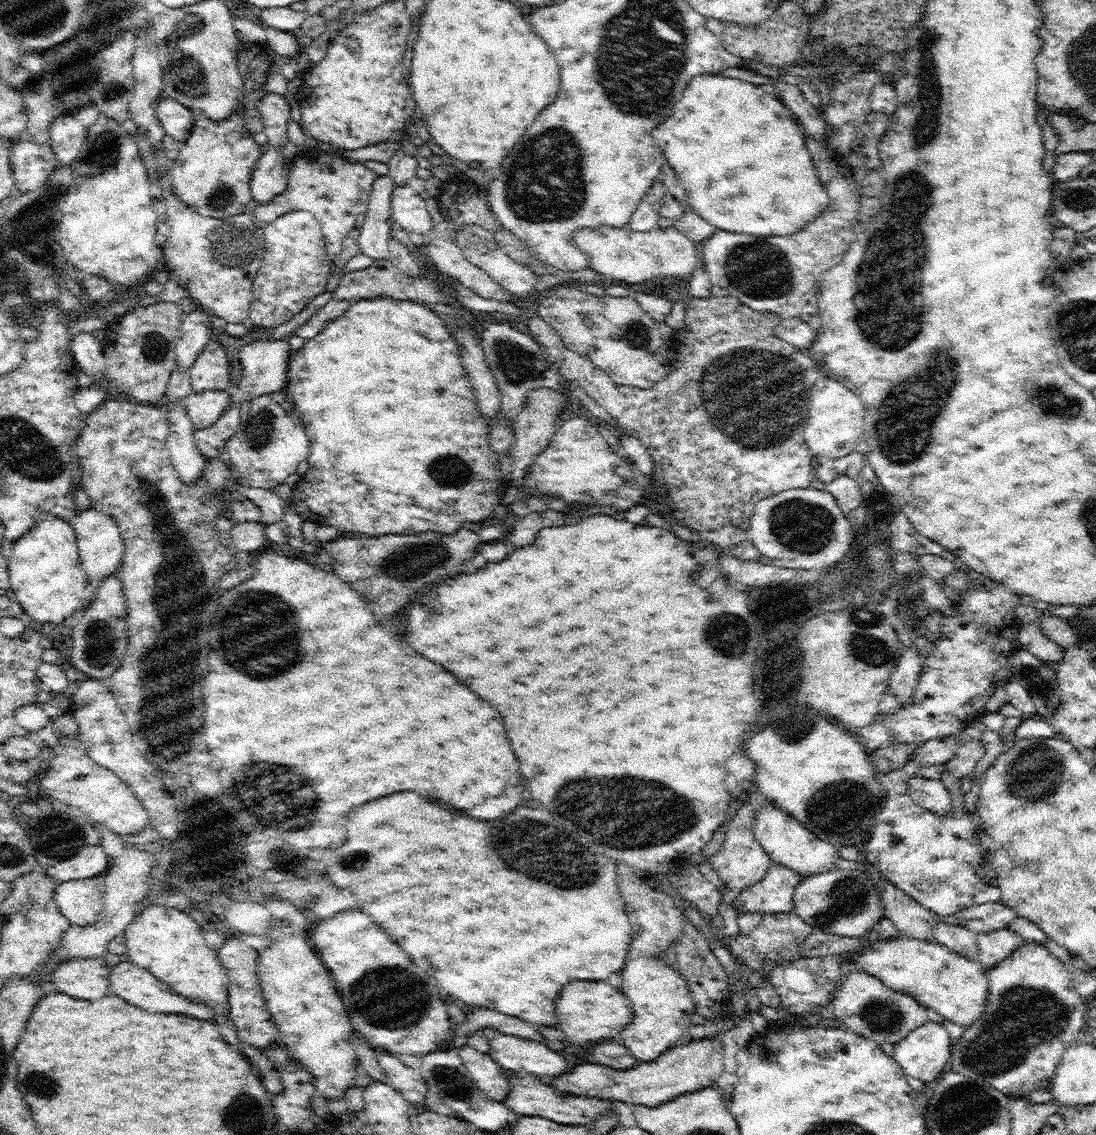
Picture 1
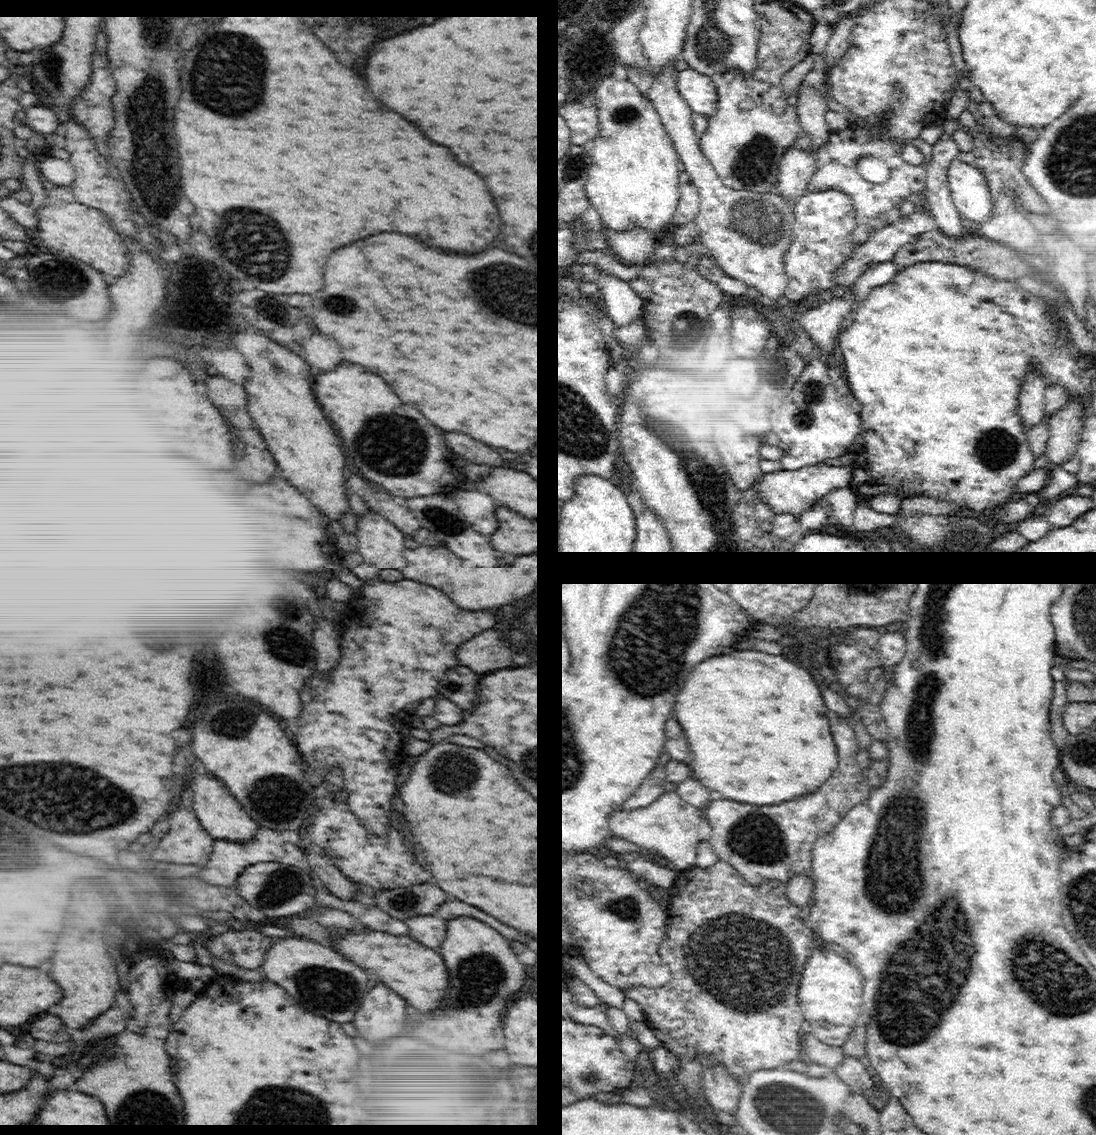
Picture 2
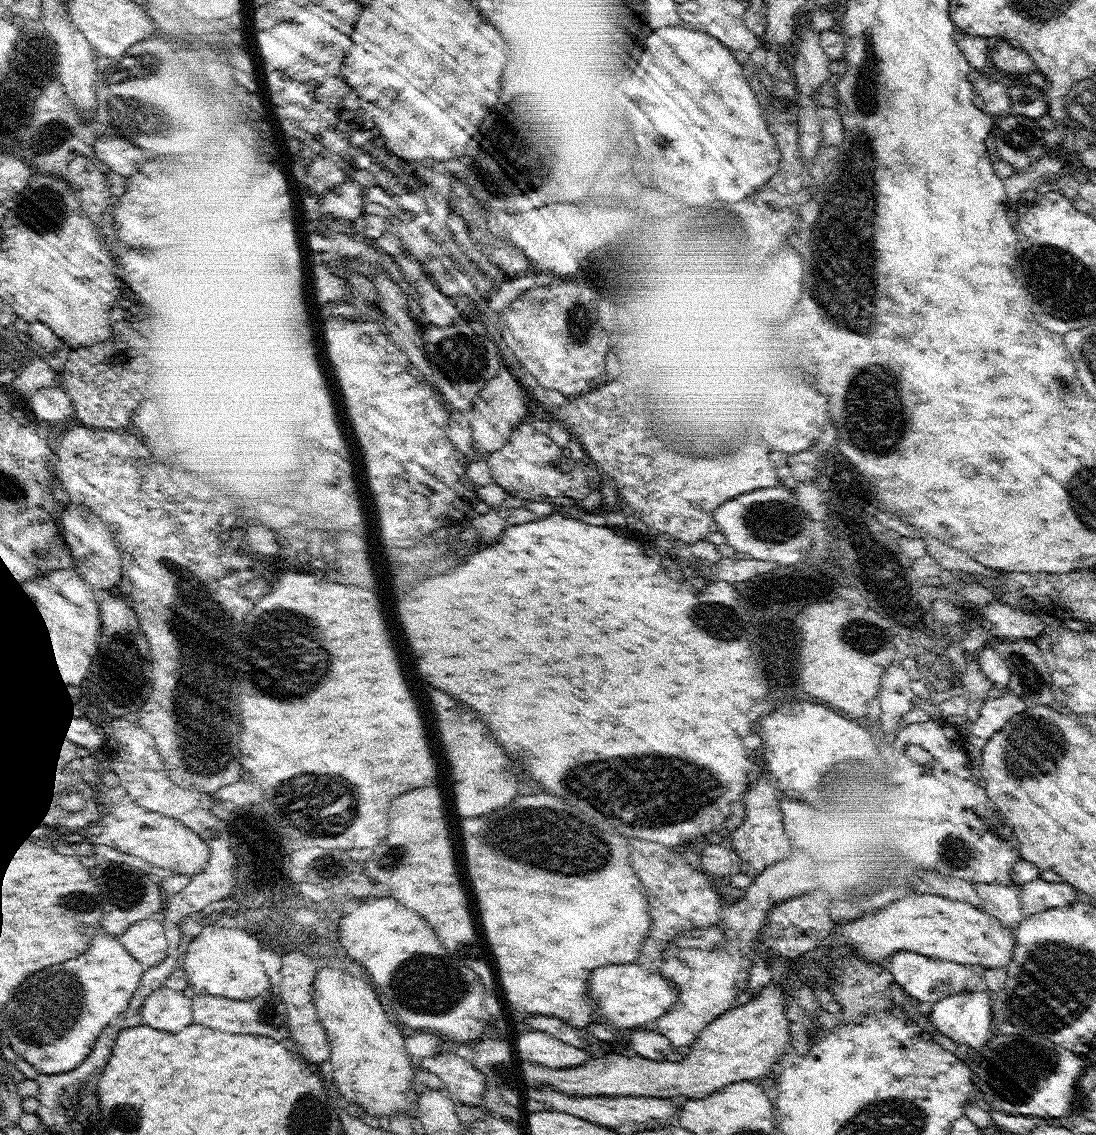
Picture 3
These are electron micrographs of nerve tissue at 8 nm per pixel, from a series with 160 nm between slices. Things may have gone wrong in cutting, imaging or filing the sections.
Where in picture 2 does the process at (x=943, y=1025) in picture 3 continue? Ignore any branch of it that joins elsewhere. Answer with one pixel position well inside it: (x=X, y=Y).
(x=383, y=1015)

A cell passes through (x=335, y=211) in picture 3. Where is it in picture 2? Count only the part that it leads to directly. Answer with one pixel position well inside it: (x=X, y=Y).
(x=968, y=187)

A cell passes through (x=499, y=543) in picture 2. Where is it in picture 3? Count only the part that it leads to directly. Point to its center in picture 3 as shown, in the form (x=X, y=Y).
(x=626, y=1114)

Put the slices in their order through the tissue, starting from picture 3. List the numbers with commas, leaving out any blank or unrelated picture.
3, 1, 2

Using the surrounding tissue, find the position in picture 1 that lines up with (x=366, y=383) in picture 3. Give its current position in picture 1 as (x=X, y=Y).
(x=417, y=370)

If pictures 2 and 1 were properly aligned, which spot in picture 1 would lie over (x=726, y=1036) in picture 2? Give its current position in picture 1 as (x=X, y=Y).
(x=735, y=464)

